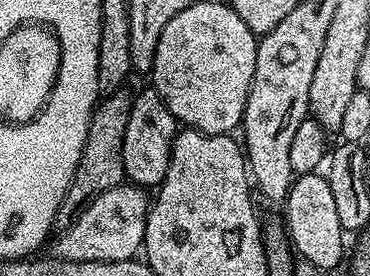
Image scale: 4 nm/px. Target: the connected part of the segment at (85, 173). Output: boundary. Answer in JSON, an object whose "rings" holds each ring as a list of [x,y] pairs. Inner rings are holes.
{"rings":[[[120,89],[100,98],[95,105],[95,111],[91,114],[89,121],[89,133],[85,141],[85,149],[81,149],[81,161],[77,161],[77,169],[73,173],[73,181],[61,201],[61,205],[55,214],[54,230],[56,232],[69,229],[93,205],[101,193],[120,186],[124,182],[123,173],[123,142],[125,141],[125,129],[127,118],[131,112],[132,92]]]}

